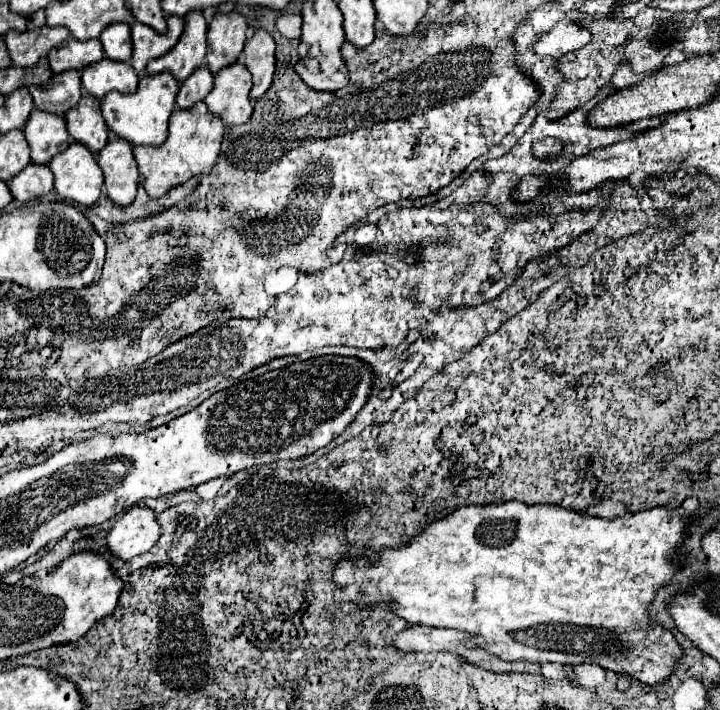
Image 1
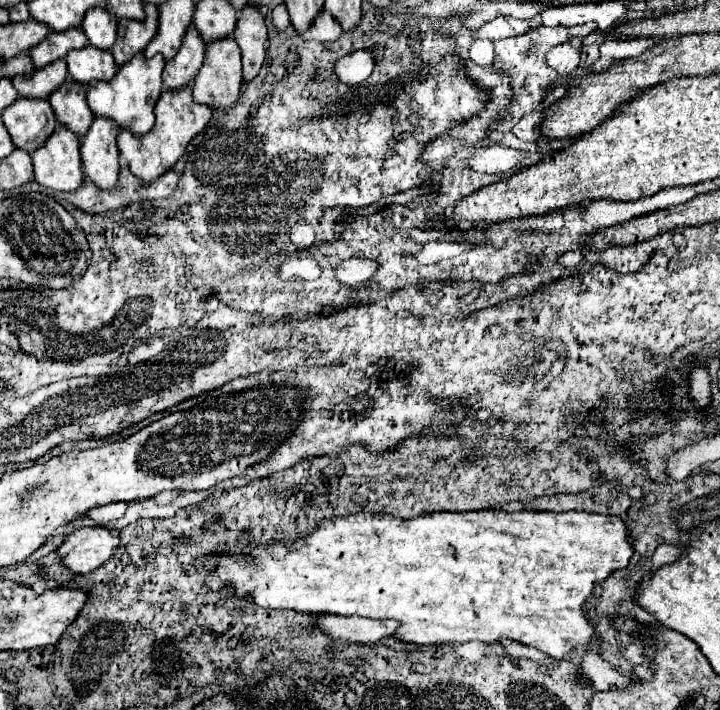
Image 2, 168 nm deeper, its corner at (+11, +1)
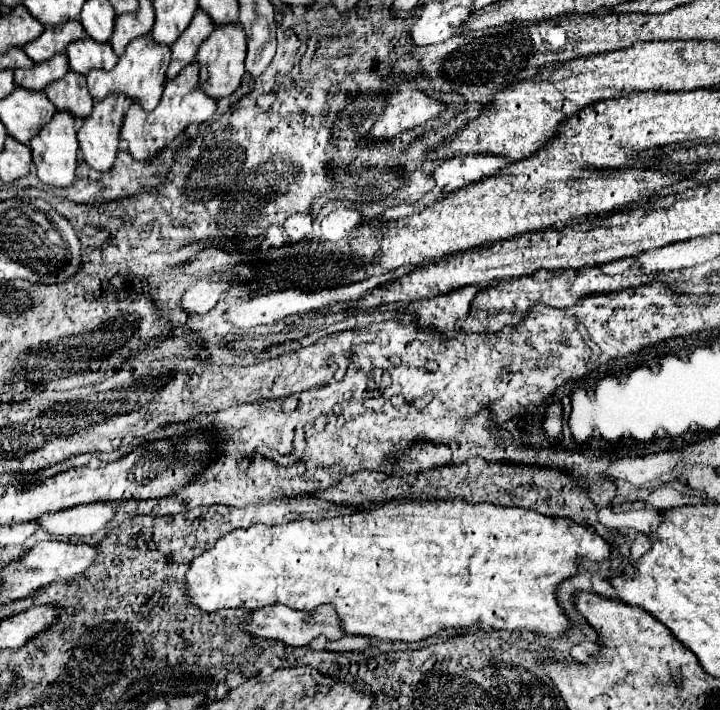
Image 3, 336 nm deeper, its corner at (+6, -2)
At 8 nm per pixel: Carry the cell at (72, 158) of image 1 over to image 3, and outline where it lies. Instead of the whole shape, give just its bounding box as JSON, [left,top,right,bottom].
[29,111,77,187]

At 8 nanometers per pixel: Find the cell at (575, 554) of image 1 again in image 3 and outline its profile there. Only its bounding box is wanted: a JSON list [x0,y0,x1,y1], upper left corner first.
[185,499,609,641]

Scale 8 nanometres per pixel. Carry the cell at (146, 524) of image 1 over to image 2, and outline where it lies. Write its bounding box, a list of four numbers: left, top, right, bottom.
[58,526,122,574]

